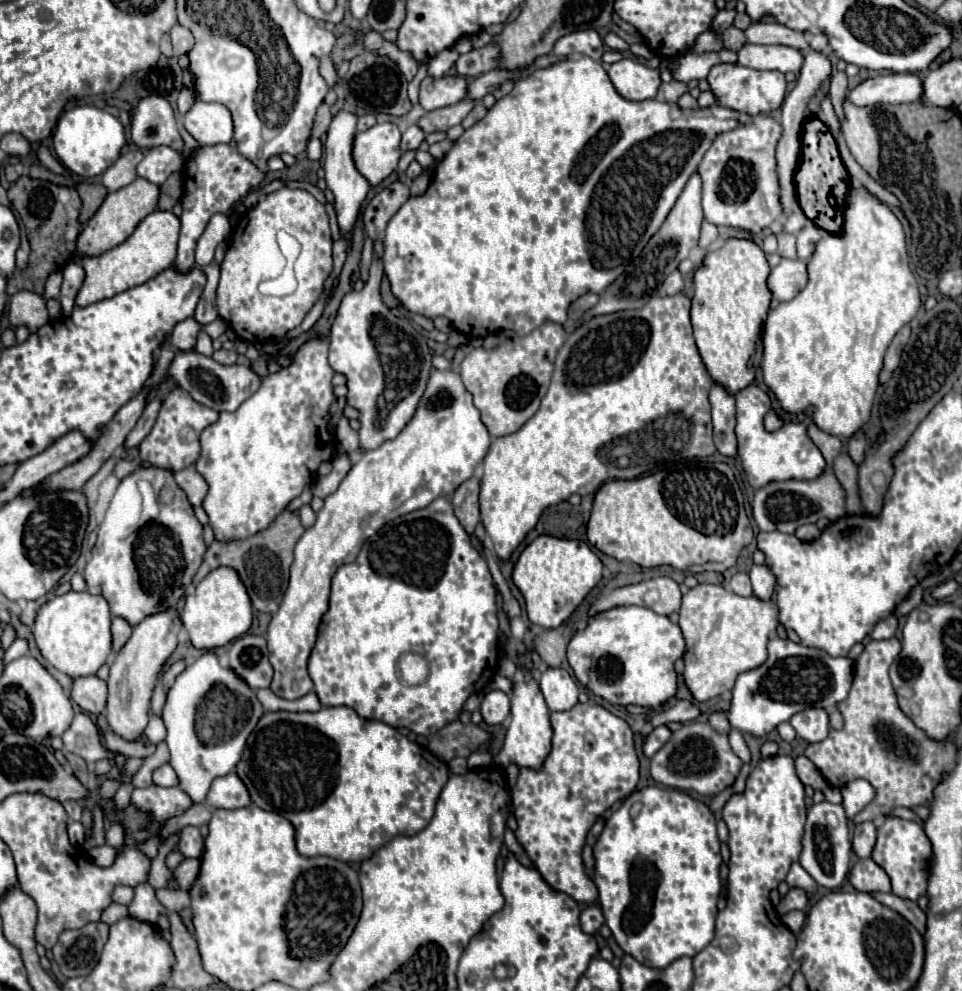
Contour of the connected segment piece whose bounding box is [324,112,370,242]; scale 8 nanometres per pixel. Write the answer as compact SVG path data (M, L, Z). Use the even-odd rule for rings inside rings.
M340 112L338 116L334 116L330 130L328 130L328 140L326 140L326 160L324 160L324 170L326 170L326 184L334 194L334 208L338 214L338 226L340 226L340 234L342 238L346 238L350 242L350 230L358 218L360 206L370 190L370 184L366 182L366 178L362 178L362 174L358 174L354 160L352 160L352 140L354 140L354 132L356 132L356 116L352 112Z

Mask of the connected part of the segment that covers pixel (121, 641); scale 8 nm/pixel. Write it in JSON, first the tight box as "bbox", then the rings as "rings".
{"bbox":[112,616,132,650],"rings":[[[114,616],[112,618],[112,638],[114,638],[112,642],[114,642],[114,650],[120,650],[126,644],[126,640],[130,638],[130,634],[132,634],[132,626],[124,618]]]}

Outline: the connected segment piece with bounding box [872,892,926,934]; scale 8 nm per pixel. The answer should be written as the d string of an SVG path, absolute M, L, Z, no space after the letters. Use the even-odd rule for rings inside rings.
M874 892L872 894L878 902L882 902L884 906L888 906L888 908L892 908L894 912L898 912L898 914L902 914L920 934L924 934L926 932L926 914L918 908L918 904L916 902L912 902L912 900L904 900L904 898L900 898L900 896L896 896L896 894L882 894L882 892Z

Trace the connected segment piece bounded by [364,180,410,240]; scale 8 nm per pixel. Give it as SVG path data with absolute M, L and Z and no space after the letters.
M392 182L384 190L380 190L364 210L366 234L376 240L384 230L390 218L398 212L398 208L410 198L410 188L404 182Z

